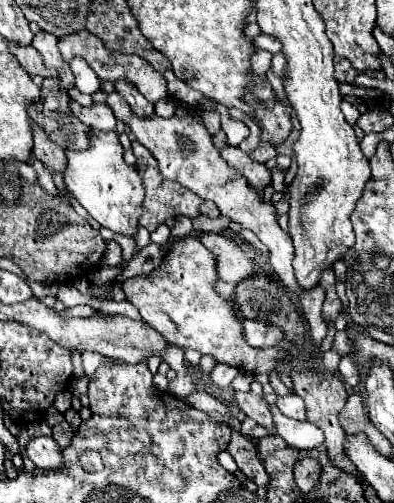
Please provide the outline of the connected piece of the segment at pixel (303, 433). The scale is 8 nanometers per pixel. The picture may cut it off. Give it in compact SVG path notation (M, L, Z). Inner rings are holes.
M271 405L271 415L277 427L277 435L281 435L291 447L309 451L317 445L323 445L323 433L321 429L317 429L317 425L309 421L293 421L281 415L281 411L275 405Z

